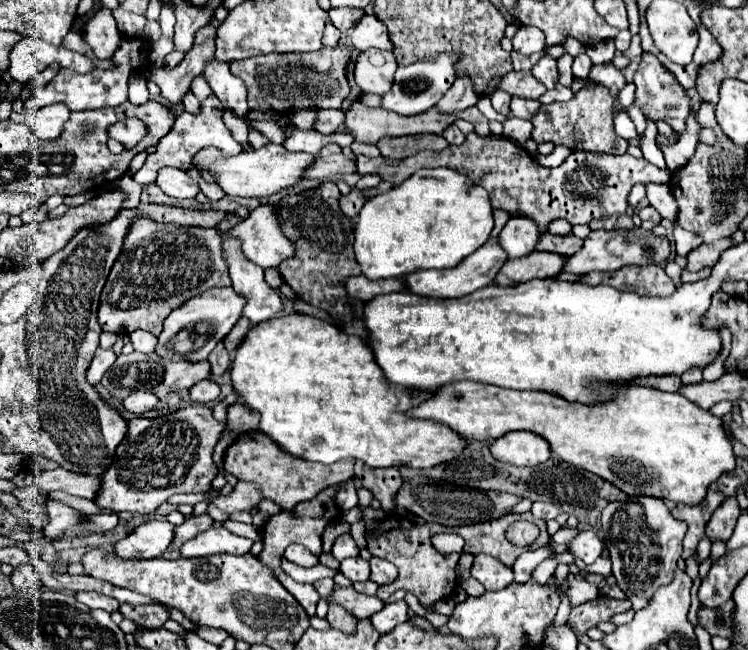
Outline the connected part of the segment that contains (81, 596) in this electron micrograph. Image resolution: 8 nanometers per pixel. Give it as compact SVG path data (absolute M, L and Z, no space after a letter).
M78 592L76 594L76 600L86 604L88 608L100 608L100 610L106 610L108 614L116 612L120 608L120 602L114 600L114 598L108 598L104 594L98 594L98 592Z

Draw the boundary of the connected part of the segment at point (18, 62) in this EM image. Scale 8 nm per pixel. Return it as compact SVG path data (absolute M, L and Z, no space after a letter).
M22 38L22 42L18 42L10 52L8 72L14 80L25 85L52 62L60 62L60 66L68 66L80 72L90 72L94 66L86 56L66 50L64 46L54 46L36 38Z

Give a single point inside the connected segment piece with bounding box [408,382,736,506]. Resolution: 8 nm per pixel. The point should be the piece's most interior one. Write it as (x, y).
(647, 442)

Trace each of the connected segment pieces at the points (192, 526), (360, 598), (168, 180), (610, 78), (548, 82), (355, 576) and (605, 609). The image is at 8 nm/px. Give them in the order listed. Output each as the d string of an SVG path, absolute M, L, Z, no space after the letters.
M200 514L200 516L188 516L184 520L184 524L176 526L176 538L172 542L172 548L180 548L188 538L194 538L196 534L208 530L212 526L212 518L208 514Z
M334 588L330 598L340 602L356 618L370 618L372 614L376 614L384 606L384 602L378 600L376 596L360 594L354 588Z
M162 168L158 172L156 184L174 198L194 198L200 192L200 186L196 180L188 176L188 172L180 168Z
M600 64L600 66L592 66L590 78L594 82L604 84L610 90L610 94L614 98L613 110L614 117L616 117L622 109L617 99L617 94L624 88L624 84L626 84L626 78L624 78L622 70L618 70L614 64Z
M542 56L538 64L532 68L532 74L536 80L540 80L546 88L554 88L558 82L558 68L556 68L556 58L552 56Z
M356 556L356 558L348 558L340 564L340 572L350 578L352 582L364 582L370 578L370 564L368 560Z
M598 596L598 598L590 600L590 602L584 602L584 604L576 606L576 608L572 608L570 624L584 634L588 628L594 628L596 622L600 622L600 620L608 622L614 614L626 612L630 608L632 608L632 604L630 604L628 598L612 600L612 598L606 598L606 596Z

